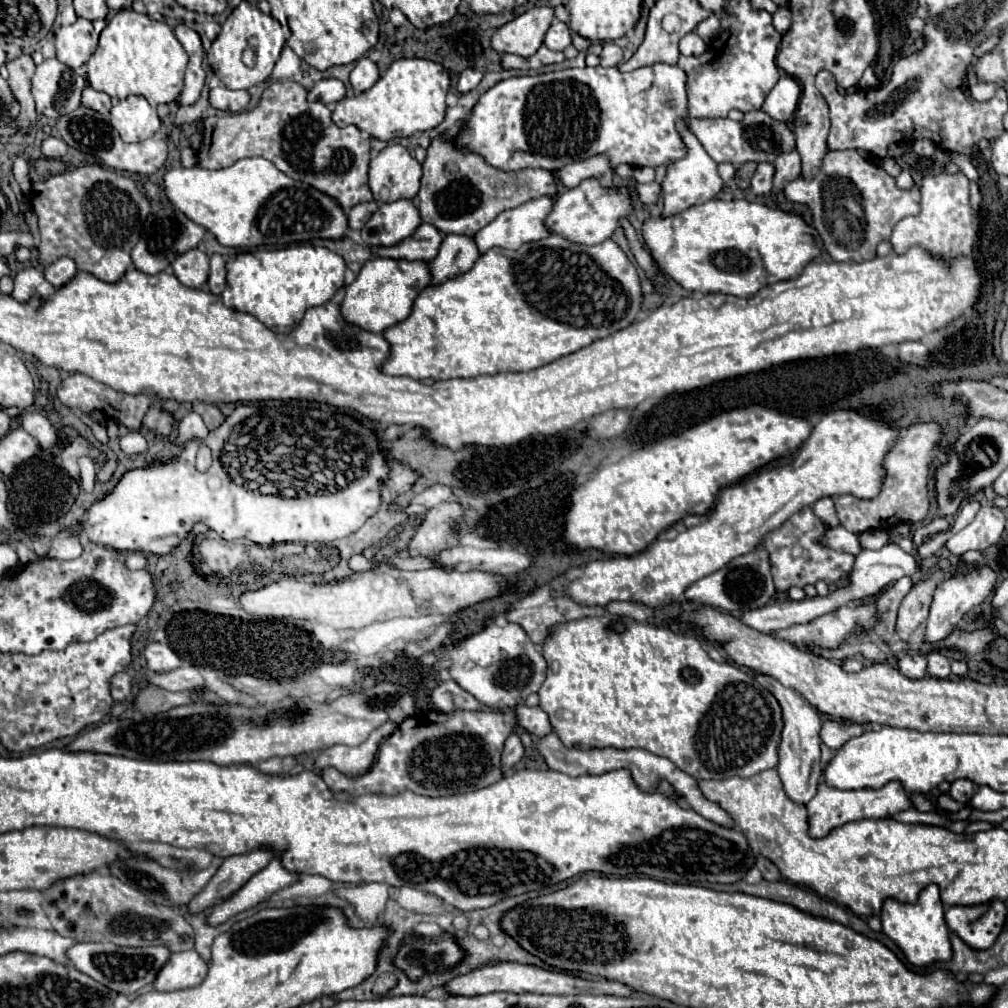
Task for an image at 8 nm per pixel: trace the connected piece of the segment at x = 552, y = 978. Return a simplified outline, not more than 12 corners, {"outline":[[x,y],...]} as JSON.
{"outline":[[515,962],[487,964],[445,986],[451,994],[611,994],[635,990],[613,980]]}

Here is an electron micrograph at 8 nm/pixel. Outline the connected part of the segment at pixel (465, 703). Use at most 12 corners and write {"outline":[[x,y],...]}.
{"outline":[[457,682],[435,686],[431,702],[439,712],[487,710]]}

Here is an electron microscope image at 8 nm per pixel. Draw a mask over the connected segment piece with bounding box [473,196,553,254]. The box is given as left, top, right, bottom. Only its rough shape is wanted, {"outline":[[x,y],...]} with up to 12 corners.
{"outline":[[543,196],[501,212],[473,236],[479,252],[549,236]]}

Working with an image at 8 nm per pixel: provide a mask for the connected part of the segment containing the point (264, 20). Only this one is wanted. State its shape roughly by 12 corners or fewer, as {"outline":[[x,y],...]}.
{"outline":[[241,2],[207,52],[231,90],[269,78],[288,26]]}

